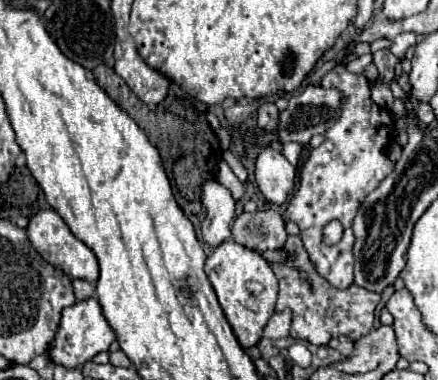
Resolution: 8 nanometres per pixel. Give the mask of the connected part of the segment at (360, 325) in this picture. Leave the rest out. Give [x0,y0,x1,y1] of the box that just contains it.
[272,235,380,345]

